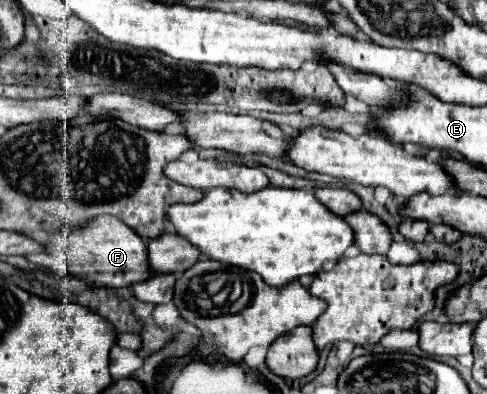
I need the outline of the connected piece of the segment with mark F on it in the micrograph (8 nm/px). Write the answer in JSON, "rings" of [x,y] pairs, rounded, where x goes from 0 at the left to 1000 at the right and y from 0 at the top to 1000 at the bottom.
{"rings":[[[201,548],[177,569],[177,579],[152,584],[144,594],[103,594],[94,599],[99,629],[99,685],[107,690],[144,690],[193,716],[205,716],[222,731],[259,731],[279,716],[296,716],[312,701],[304,670],[304,635],[296,609],[251,558],[234,548]]]}

